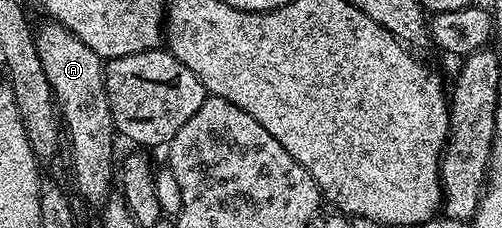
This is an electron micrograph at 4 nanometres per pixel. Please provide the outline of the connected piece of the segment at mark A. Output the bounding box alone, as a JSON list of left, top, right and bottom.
[35,21,115,204]

